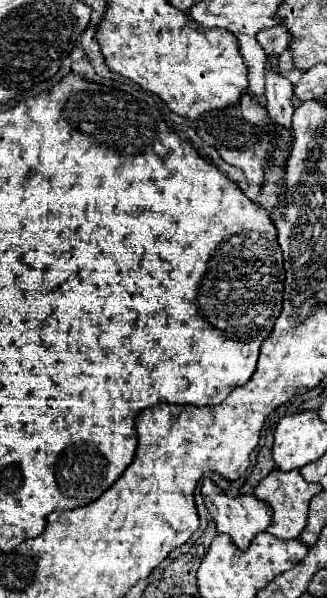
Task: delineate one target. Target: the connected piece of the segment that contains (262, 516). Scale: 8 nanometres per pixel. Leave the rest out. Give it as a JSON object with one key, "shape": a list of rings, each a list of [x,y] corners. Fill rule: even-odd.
{"shape":[[[204,479],[202,495],[204,495],[206,507],[208,507],[214,523],[216,523],[218,533],[228,533],[232,537],[232,541],[236,543],[236,547],[242,549],[242,551],[250,545],[250,541],[254,539],[254,535],[258,531],[266,531],[266,527],[270,525],[270,507],[266,507],[266,503],[262,503],[262,499],[254,499],[254,493],[232,497],[228,493],[224,493],[216,485],[216,481]]]}

